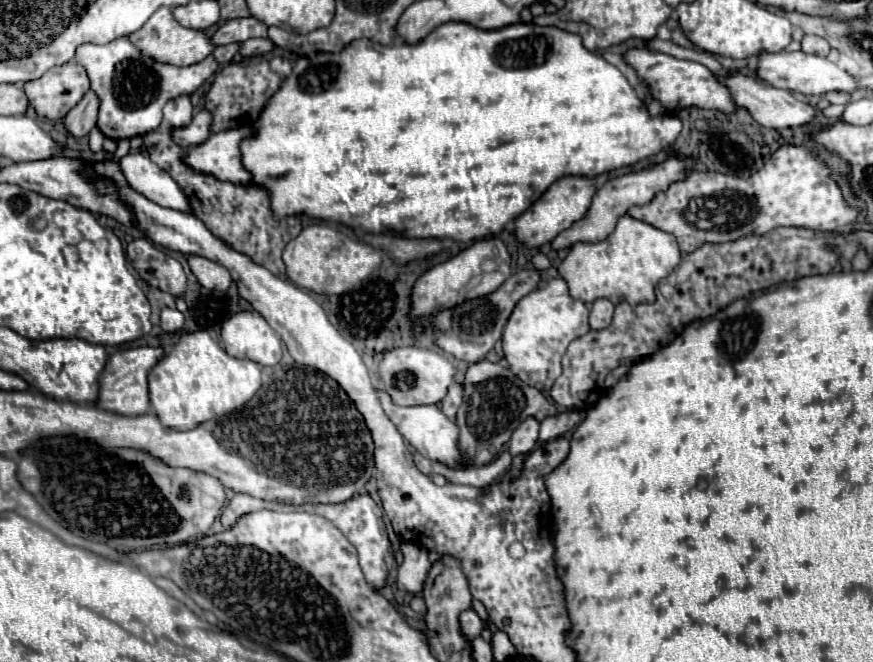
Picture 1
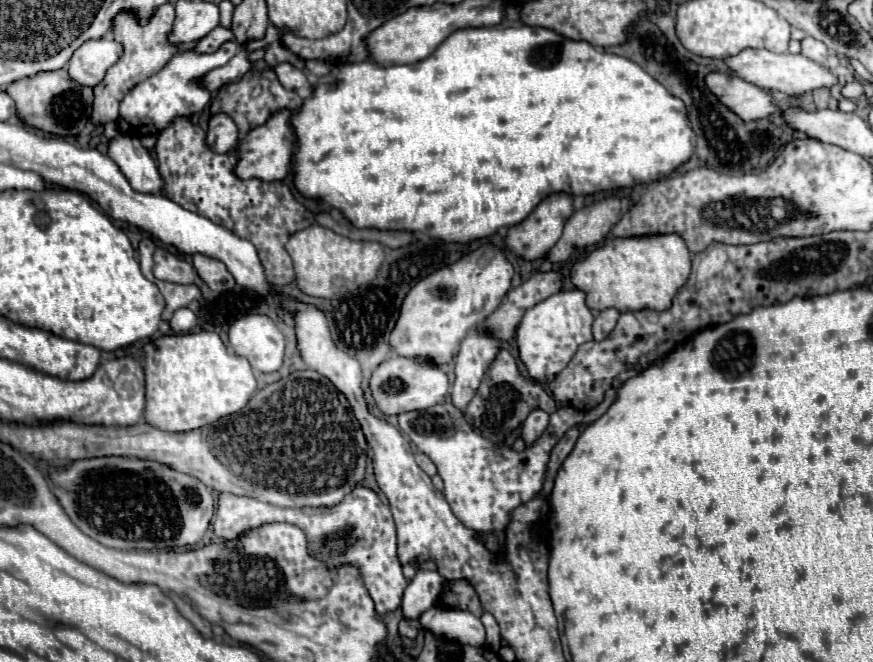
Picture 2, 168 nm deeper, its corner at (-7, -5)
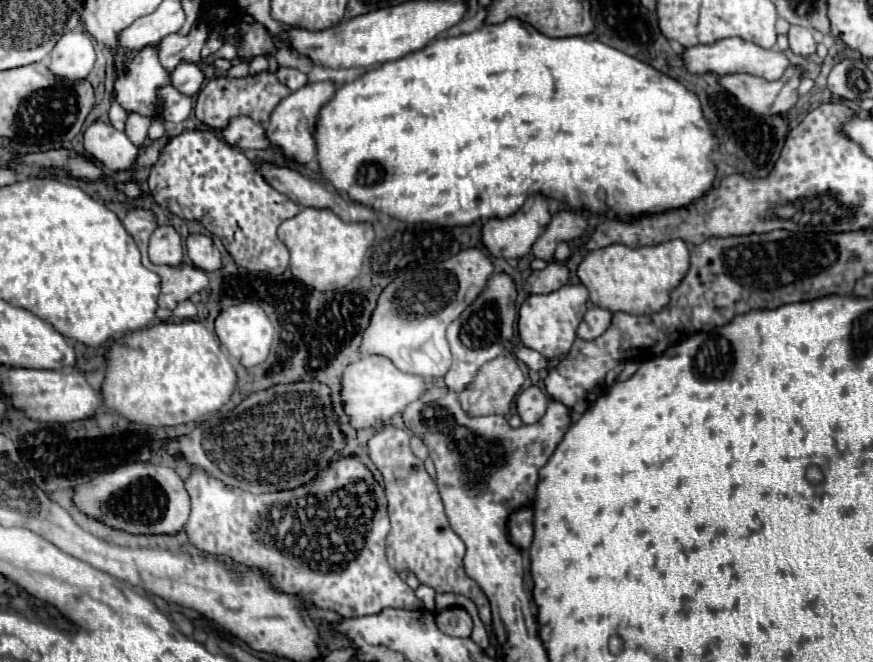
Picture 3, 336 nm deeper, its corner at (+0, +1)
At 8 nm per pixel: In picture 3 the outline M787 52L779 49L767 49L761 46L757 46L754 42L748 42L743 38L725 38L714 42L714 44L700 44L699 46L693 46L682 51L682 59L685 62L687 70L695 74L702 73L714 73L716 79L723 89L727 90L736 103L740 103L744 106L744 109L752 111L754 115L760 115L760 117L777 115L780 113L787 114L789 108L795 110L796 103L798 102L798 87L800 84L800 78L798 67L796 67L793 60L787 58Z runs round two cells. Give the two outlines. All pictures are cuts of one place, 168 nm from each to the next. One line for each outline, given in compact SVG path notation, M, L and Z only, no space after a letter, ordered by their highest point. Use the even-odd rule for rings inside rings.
M725 38L714 44L700 44L682 51L682 59L687 70L695 74L714 73L716 76L724 74L747 73L765 80L775 81L781 78L793 60L787 58L787 52L779 49L767 49L757 46L754 42L748 42L743 38Z
M795 63L789 66L783 76L775 81L765 80L765 78L759 78L758 76L752 76L747 73L724 74L716 77L719 85L734 96L736 103L740 103L741 106L744 106L744 109L752 111L754 115L760 115L760 117L780 113L787 114L789 113L787 111L789 108L792 111L795 110L799 99L797 88L800 84L800 78L801 76Z

